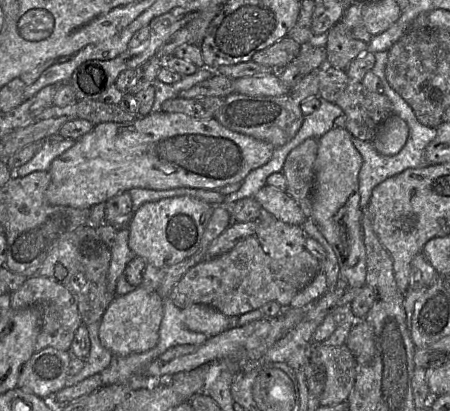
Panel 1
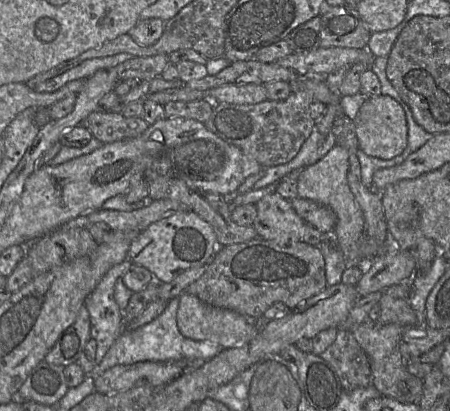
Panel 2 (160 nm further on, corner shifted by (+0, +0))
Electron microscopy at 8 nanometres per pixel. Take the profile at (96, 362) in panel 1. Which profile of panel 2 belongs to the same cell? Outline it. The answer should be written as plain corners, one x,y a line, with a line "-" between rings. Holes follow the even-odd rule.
131,260
113,266
102,278
94,291
86,298
91,322
91,337
97,341
96,364
98,365
112,344
126,330
121,309
115,300
115,284
128,270

